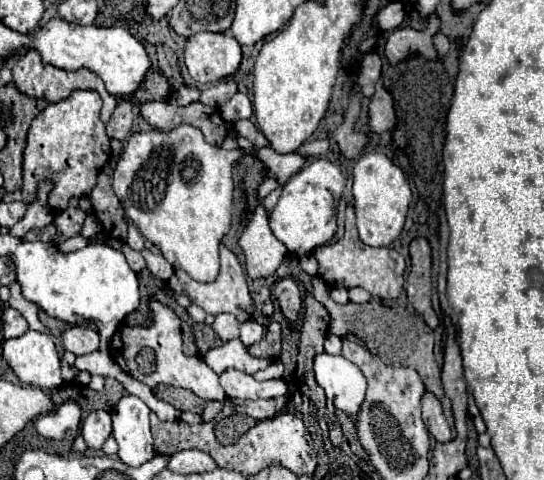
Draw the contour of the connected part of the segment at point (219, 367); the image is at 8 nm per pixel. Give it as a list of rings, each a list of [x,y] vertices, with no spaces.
[[[232,339],[232,341],[228,341],[228,343],[220,345],[220,347],[210,349],[204,355],[204,361],[218,375],[228,371],[228,369],[238,369],[238,371],[244,371],[248,375],[254,375],[256,371],[260,371],[260,369],[264,369],[264,367],[268,367],[272,363],[270,359],[250,357],[248,349],[240,343],[240,339]]]

